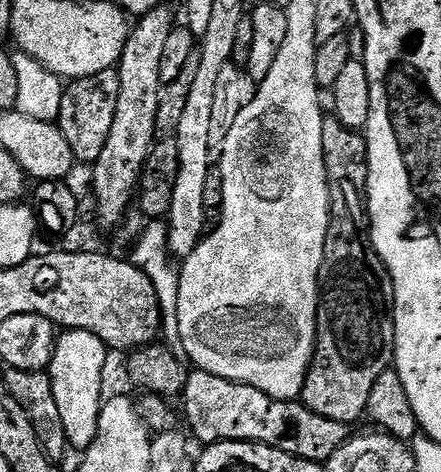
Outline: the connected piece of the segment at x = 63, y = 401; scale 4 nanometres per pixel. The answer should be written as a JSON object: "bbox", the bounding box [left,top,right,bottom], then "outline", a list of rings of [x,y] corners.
{"bbox":[48,330,108,452],"outline":[[[71,330],[57,335],[48,367],[52,396],[60,410],[60,420],[71,447],[85,452],[98,435],[98,417],[102,415],[102,369],[106,366],[108,348],[92,332]]]}

